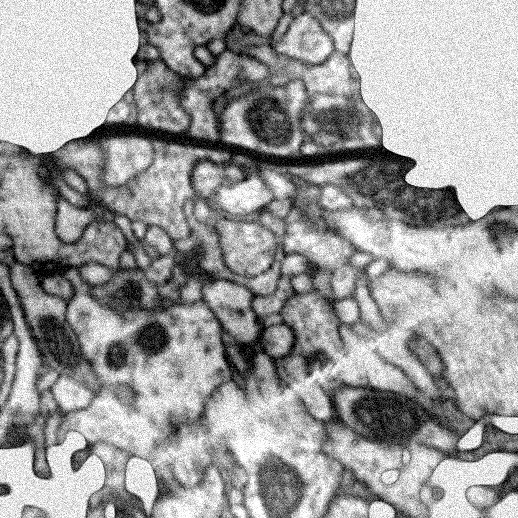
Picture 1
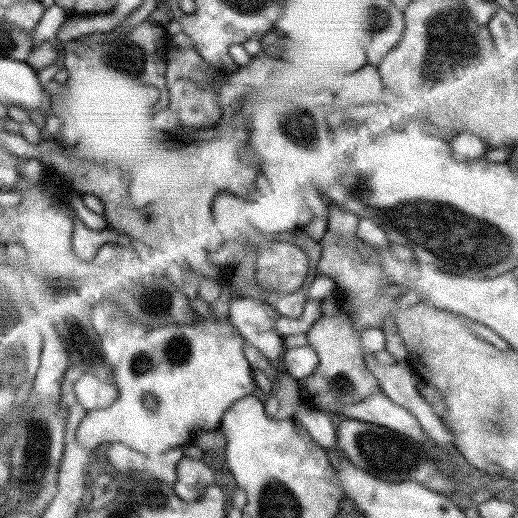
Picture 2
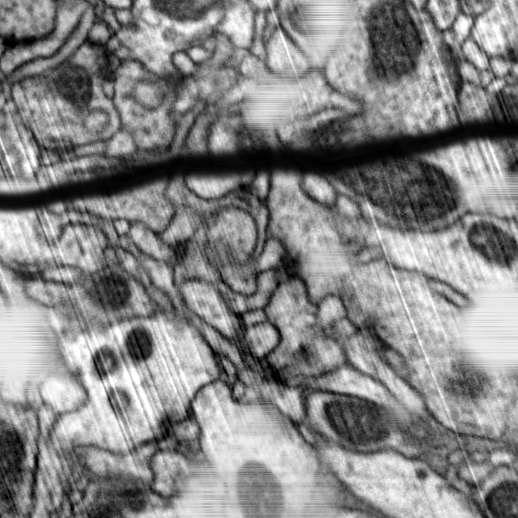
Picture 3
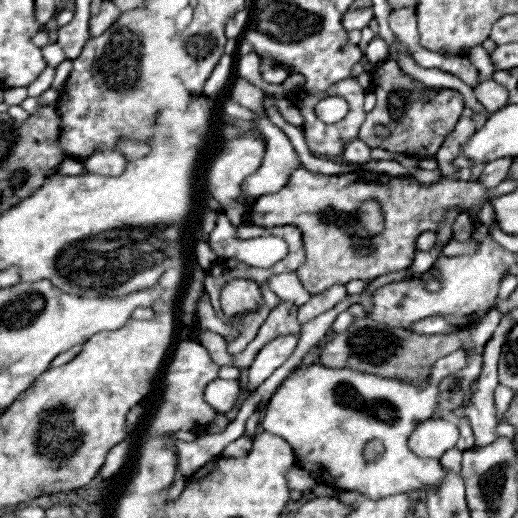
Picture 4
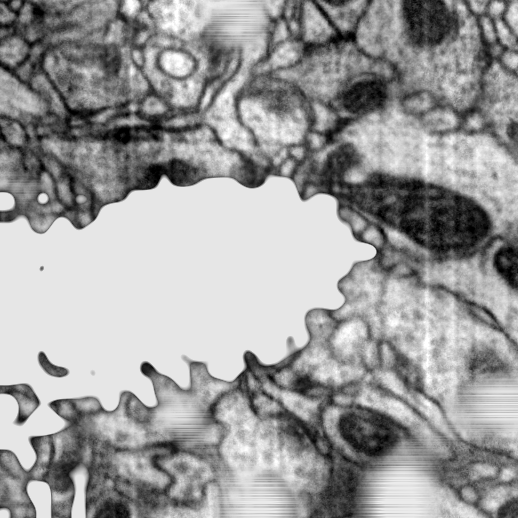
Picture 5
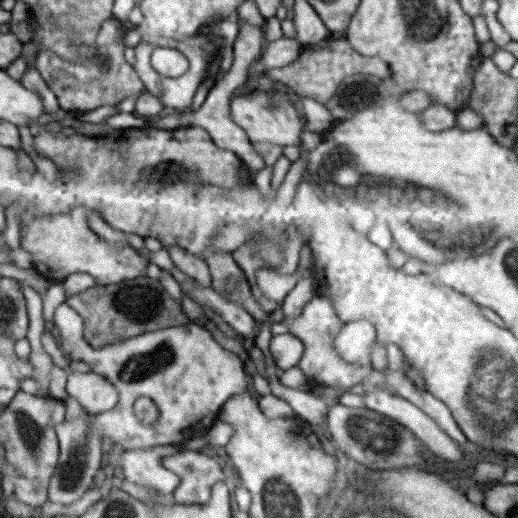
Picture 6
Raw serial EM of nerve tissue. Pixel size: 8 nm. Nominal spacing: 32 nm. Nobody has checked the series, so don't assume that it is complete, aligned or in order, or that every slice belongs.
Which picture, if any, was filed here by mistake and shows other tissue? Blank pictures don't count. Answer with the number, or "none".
none

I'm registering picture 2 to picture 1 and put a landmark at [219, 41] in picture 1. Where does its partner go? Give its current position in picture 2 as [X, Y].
[254, 42]

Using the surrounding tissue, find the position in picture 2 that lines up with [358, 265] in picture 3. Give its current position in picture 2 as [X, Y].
[405, 304]

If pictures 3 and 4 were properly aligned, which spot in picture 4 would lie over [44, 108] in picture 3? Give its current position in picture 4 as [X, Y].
[431, 116]

